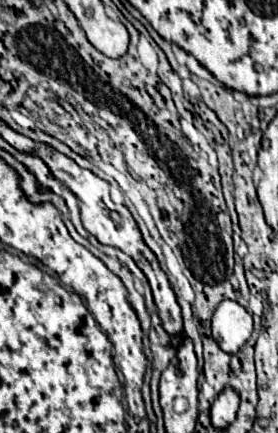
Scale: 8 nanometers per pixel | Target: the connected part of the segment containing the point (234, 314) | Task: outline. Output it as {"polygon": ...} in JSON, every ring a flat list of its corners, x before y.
{"polygon":[[221,301,213,315,213,339,229,355,237,353,253,333,251,315,237,301]]}

